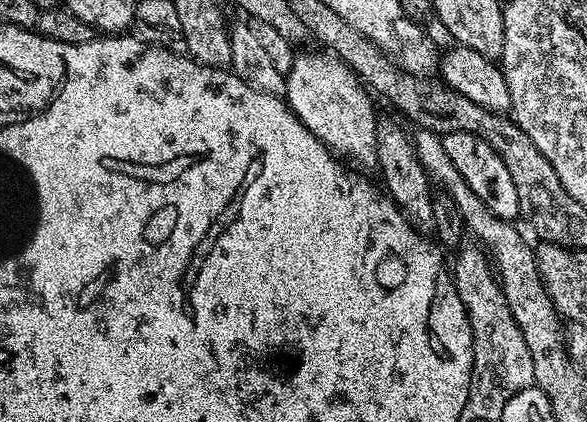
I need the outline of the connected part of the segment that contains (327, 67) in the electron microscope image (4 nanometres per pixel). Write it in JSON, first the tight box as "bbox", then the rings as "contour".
{"bbox":[286,51,378,165],"contour":[[[316,51],[320,52],[293,55],[292,65],[286,74],[288,107],[300,119],[302,126],[306,126],[310,134],[317,136],[328,147],[329,152],[345,161],[357,160],[360,164],[375,165],[378,115],[372,109],[373,97],[344,61],[327,51]]]}

